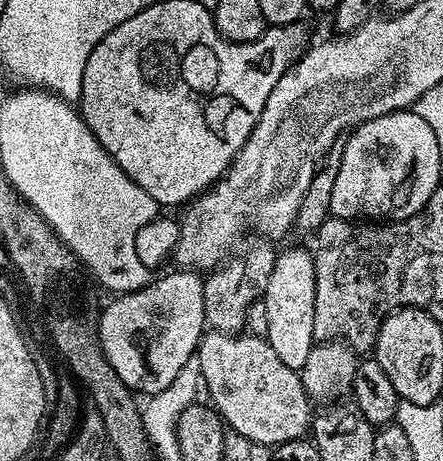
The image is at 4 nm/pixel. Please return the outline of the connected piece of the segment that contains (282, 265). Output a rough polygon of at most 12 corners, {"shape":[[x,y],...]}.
{"shape":[[279,251],[264,338],[300,370],[315,346],[314,257]]}

